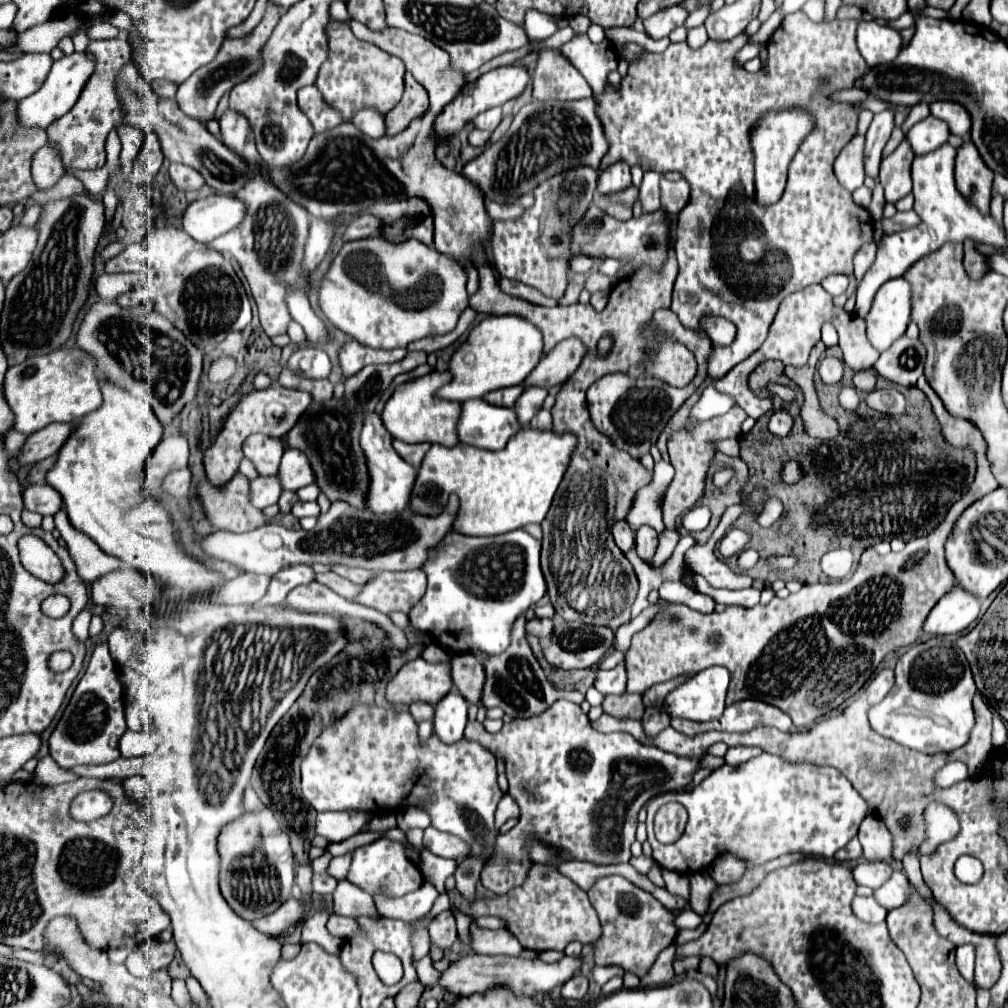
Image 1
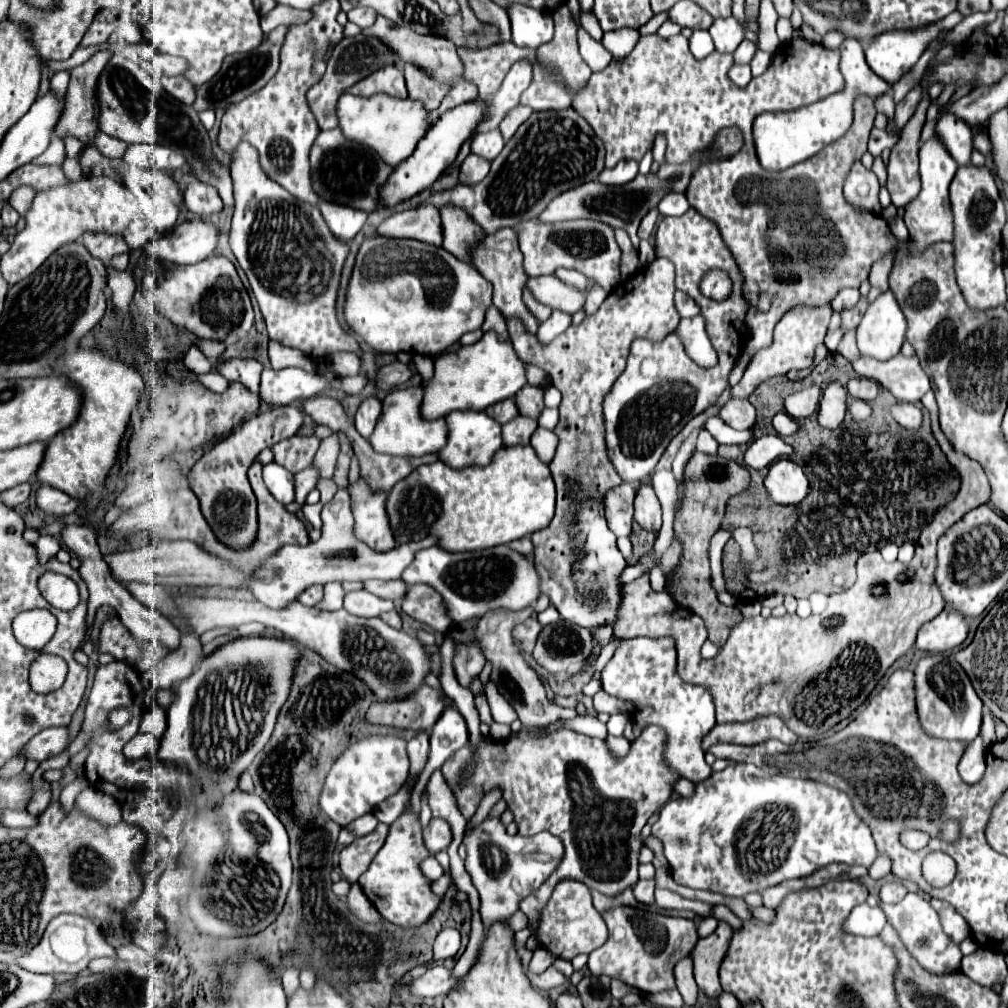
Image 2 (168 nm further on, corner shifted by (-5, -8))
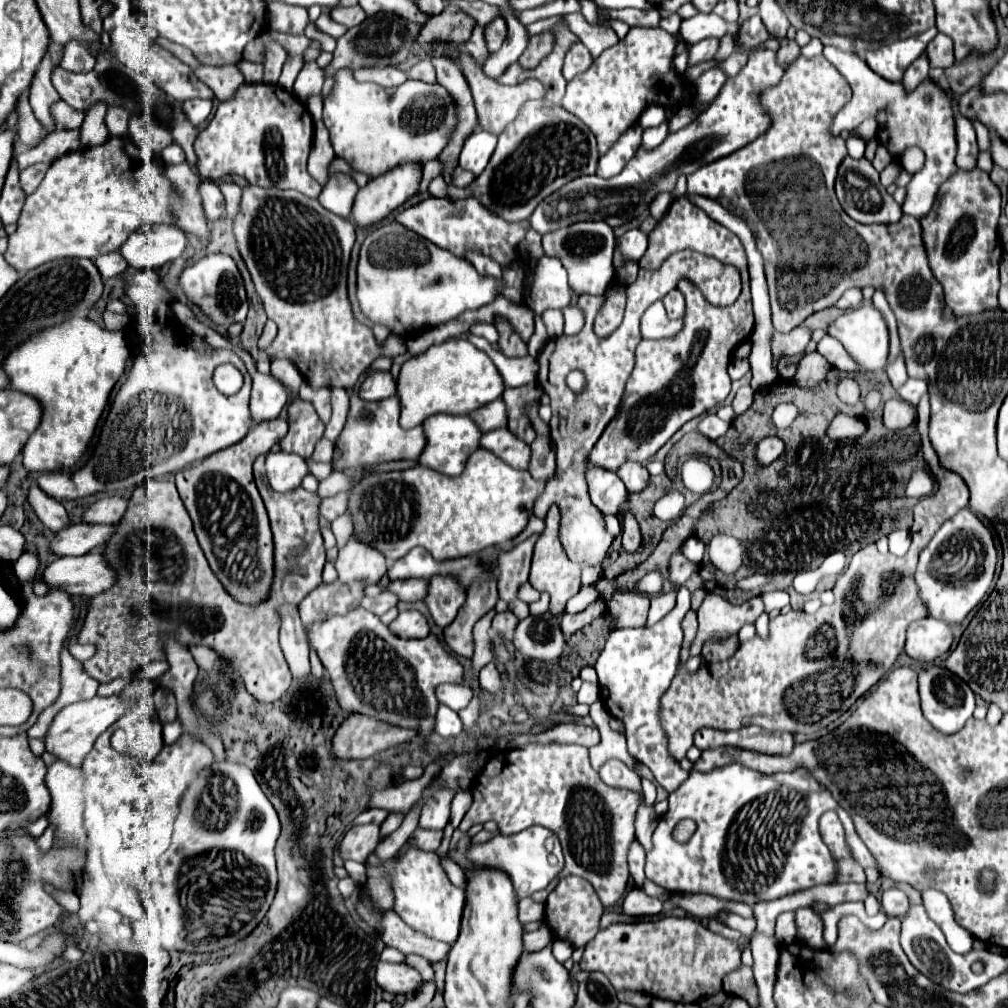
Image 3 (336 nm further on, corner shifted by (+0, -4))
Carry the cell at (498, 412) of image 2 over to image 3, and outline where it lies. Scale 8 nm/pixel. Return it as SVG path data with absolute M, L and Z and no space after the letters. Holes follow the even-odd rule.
M495 399L479 409L475 409L471 413L473 421L477 421L477 425L481 425L481 431L489 431L501 425L507 425L507 411L505 411L505 403L503 399Z

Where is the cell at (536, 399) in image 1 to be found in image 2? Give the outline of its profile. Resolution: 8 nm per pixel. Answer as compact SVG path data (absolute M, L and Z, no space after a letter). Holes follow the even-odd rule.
M516 417L510 423L502 425L502 443L504 447L512 447L512 445L528 445L532 433L536 431L538 423L534 419L528 417Z

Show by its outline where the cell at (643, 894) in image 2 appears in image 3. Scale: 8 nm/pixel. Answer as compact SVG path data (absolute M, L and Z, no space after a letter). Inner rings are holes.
M633 887L623 899L623 913L631 915L631 917L657 915L657 913L661 913L661 909L663 909L663 903L659 899L645 895L639 887Z

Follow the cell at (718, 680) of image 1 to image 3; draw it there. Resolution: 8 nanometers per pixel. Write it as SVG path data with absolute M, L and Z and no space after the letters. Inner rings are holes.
M681 587L675 609L651 627L611 631L595 663L595 671L599 675L599 697L609 713L625 723L629 753L639 763L647 765L657 783L669 793L677 789L689 773L683 771L679 761L675 761L669 753L669 737L661 725L661 697L671 687L671 679L679 667L679 645L683 641L681 619L691 609L690 595L690 591ZM617 709L621 713L617 713Z

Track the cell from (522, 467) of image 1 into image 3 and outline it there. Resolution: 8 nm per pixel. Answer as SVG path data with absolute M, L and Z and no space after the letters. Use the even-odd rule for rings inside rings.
M477 449L477 453L469 457L465 471L457 477L437 473L423 465L415 465L407 471L389 471L367 477L357 485L357 489L353 489L353 493L349 493L349 509L353 511L355 533L361 535L363 541L369 541L375 549L381 549L387 559L401 559L413 547L421 545L437 561L445 561L449 557L481 553L487 547L501 545L517 537L527 527L533 513L533 503L543 495L543 491L545 481L531 477L527 469L515 469L495 457L491 451Z

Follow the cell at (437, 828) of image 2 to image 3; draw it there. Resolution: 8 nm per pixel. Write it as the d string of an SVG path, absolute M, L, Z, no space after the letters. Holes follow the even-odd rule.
M437 793L433 801L429 801L421 813L419 827L421 829L435 829L441 831L449 823L449 805L455 793Z

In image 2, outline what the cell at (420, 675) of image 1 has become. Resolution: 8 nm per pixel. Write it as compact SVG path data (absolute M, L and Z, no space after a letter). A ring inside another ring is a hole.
M422 685L408 699L372 703L366 711L366 721L370 721L372 725L388 725L396 729L430 731L434 721L438 721L438 717L442 715L442 709L442 693L428 685Z

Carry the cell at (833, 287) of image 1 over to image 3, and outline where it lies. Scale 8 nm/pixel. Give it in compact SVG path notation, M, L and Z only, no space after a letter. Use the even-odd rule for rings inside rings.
M847 289L843 295L841 295L841 299L835 303L835 307L839 307L839 309L853 309L853 307L857 307L859 303L861 303L861 299L863 299L863 295L861 295L861 289Z

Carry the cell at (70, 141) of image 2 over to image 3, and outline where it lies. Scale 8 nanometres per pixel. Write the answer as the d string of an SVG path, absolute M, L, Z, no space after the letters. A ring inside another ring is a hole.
M57 101L53 107L53 119L57 123L57 131L67 131L67 129L77 129L83 123L81 113L77 113L75 109L69 109L69 105L65 105L65 101Z

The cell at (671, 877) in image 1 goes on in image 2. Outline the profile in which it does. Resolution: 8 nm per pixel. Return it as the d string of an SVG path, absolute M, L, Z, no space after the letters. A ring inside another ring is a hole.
M721 904L714 906L709 917L727 921L734 930L739 930L742 927L742 921L728 907Z

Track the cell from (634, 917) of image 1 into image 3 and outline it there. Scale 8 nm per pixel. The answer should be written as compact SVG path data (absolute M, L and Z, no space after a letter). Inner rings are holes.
M663 917L657 921L637 921L637 923L611 923L607 929L601 929L587 945L585 945L585 953L581 959L581 969L583 971L601 971L607 975L607 979L611 981L611 985L615 989L633 989L633 991L641 991L641 993L649 993L651 997L659 997L659 999L669 999L675 1003L697 1003L701 997L707 997L715 991L721 989L721 977L733 969L737 969L737 965L741 965L741 945L739 941L733 939L725 939L721 935L711 933L707 927L703 927L697 919L693 917Z

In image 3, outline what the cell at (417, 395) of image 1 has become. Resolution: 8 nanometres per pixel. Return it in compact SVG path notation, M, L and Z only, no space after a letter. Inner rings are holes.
M351 395L351 407L349 407L349 417L345 423L345 429L339 435L337 441L343 457L337 461L335 469L341 471L345 465L367 465L367 463L377 463L377 461L395 461L395 459L417 459L425 445L427 437L423 427L413 427L413 429L403 429L399 425L399 397L393 395L389 399L383 399L379 403L363 403L359 399L353 399Z

